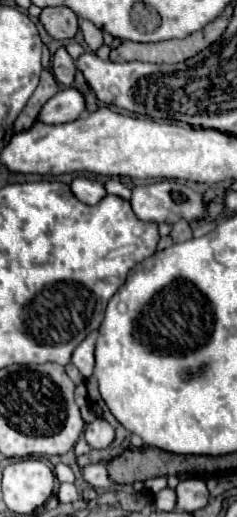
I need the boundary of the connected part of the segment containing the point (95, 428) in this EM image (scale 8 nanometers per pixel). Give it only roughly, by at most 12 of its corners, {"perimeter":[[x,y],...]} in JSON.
{"perimeter":[[104,419],[86,425],[84,439],[92,449],[114,441],[114,429]]}

